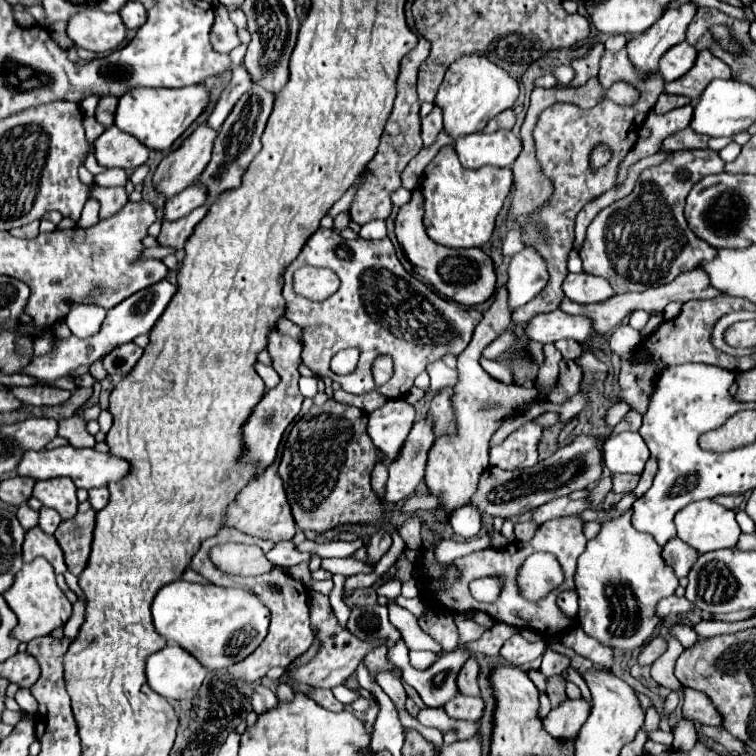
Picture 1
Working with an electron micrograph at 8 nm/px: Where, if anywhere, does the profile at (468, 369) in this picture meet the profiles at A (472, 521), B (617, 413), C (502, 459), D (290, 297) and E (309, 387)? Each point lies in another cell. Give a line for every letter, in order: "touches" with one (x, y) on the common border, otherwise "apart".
A: touches (456, 509)
B: apart
C: touches (489, 457)
D: touches (472, 336)
E: apart

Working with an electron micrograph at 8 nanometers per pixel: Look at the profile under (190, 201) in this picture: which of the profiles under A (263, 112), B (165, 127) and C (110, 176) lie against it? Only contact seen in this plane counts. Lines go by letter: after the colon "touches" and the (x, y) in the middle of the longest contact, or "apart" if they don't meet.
A: touches (207, 189)
B: apart
C: apart

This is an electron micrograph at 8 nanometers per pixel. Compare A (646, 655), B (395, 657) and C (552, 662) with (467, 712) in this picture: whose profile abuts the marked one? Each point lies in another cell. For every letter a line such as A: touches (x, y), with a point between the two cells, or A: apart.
A: apart
B: touches (450, 699)
C: apart

